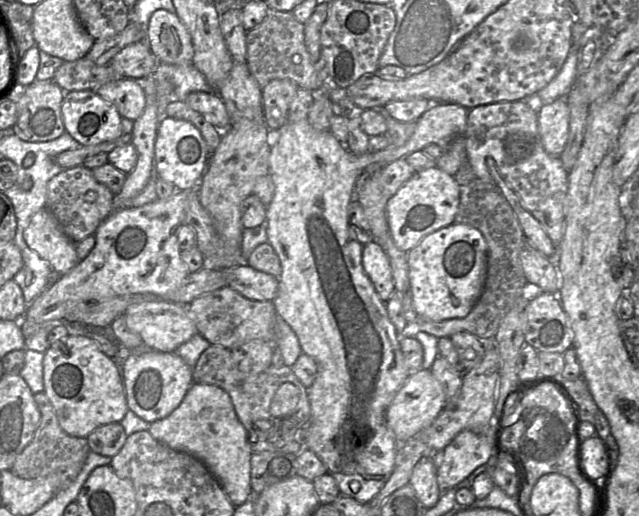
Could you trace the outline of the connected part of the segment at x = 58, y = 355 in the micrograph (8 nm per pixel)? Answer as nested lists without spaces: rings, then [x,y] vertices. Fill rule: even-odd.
[[[69,334],[51,344],[43,354],[44,392],[65,433],[87,438],[102,425],[122,421],[129,410],[122,371],[90,336]]]

